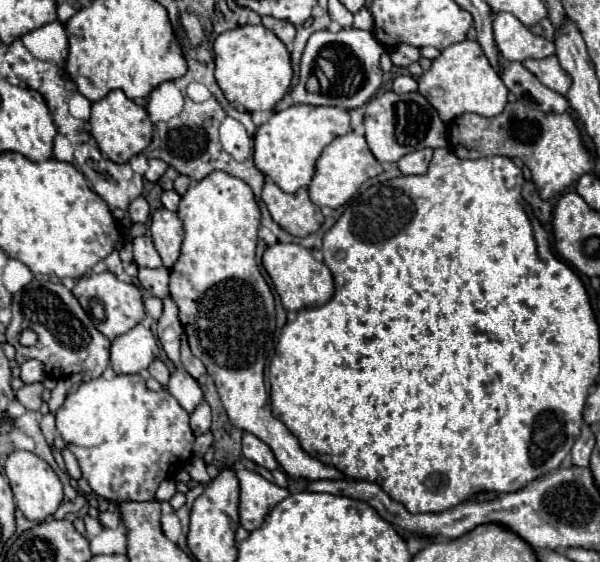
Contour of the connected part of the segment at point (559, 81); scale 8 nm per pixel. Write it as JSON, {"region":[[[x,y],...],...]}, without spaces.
{"region":[[[549,55],[545,59],[527,59],[523,63],[527,71],[531,71],[545,87],[565,95],[571,87],[571,77],[561,69],[559,59],[555,55]]]}

